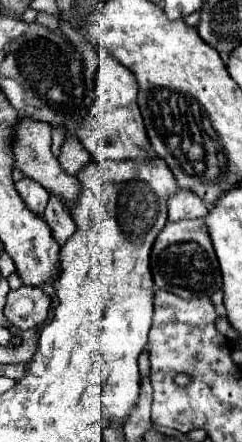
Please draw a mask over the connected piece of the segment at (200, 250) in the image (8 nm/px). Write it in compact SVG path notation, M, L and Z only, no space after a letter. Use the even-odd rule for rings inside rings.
M184 219L184 221L168 223L154 241L150 253L150 269L156 287L170 291L182 299L212 297L212 293L216 293L222 287L220 267L202 219Z

